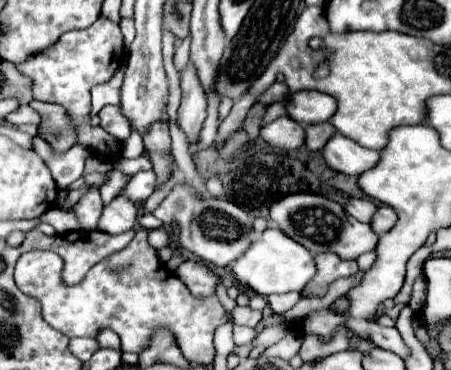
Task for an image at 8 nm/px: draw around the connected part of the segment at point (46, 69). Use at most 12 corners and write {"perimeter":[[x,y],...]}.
{"perimeter":[[99,16],[19,64],[33,94],[75,120],[99,158],[119,142],[89,110],[95,84],[123,63],[119,24]]}

